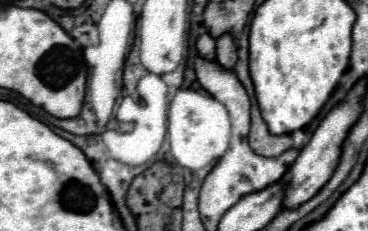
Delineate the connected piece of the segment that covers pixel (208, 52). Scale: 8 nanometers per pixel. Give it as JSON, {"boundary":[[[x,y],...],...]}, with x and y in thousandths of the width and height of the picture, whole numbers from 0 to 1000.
{"boundary":[[[549,143],[549,152],[538,160],[538,177],[533,177],[533,212],[538,212],[543,247],[554,247],[554,255],[582,255],[582,247],[587,247],[587,229],[582,229],[582,212],[587,212],[587,169],[582,169],[571,143]]]}

